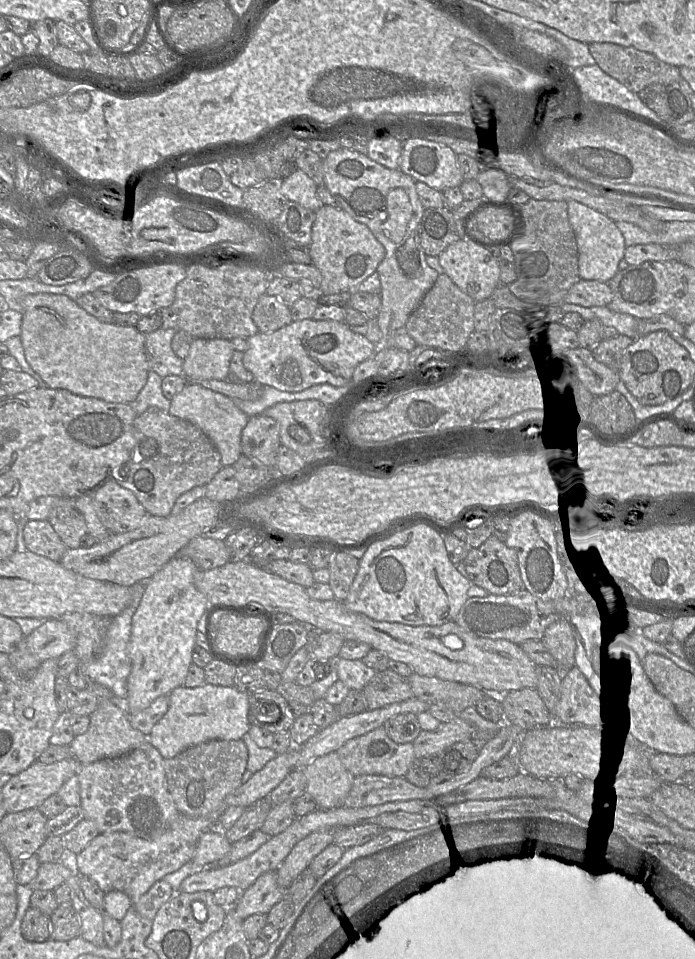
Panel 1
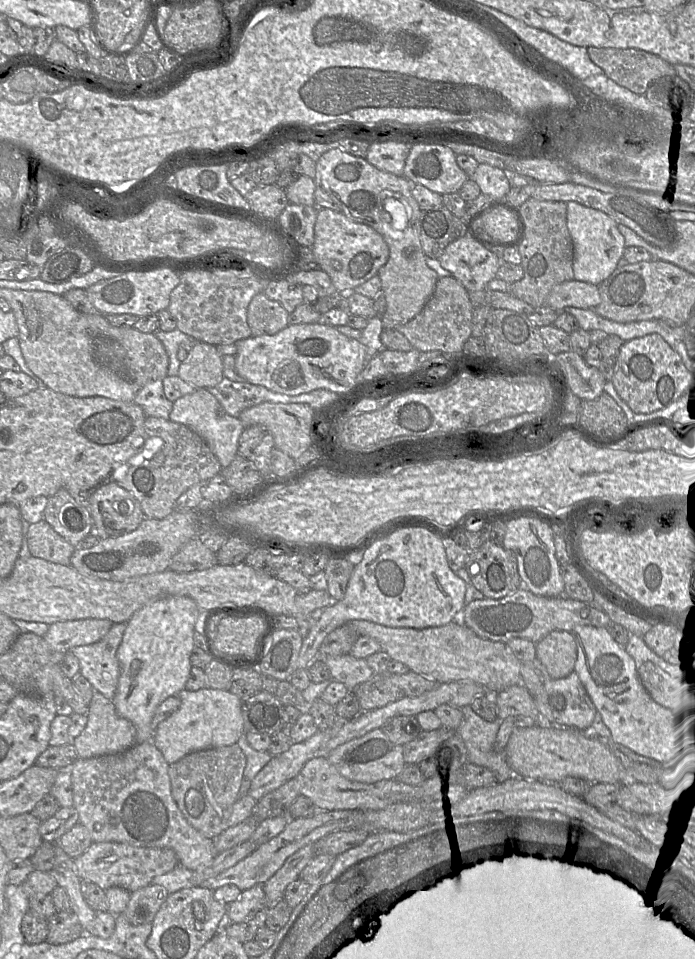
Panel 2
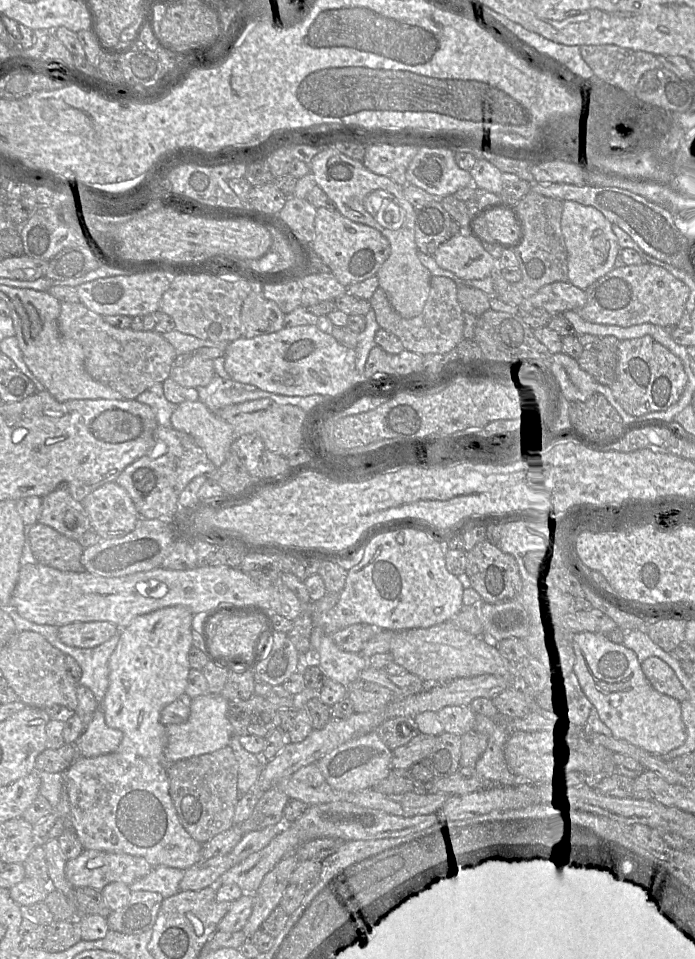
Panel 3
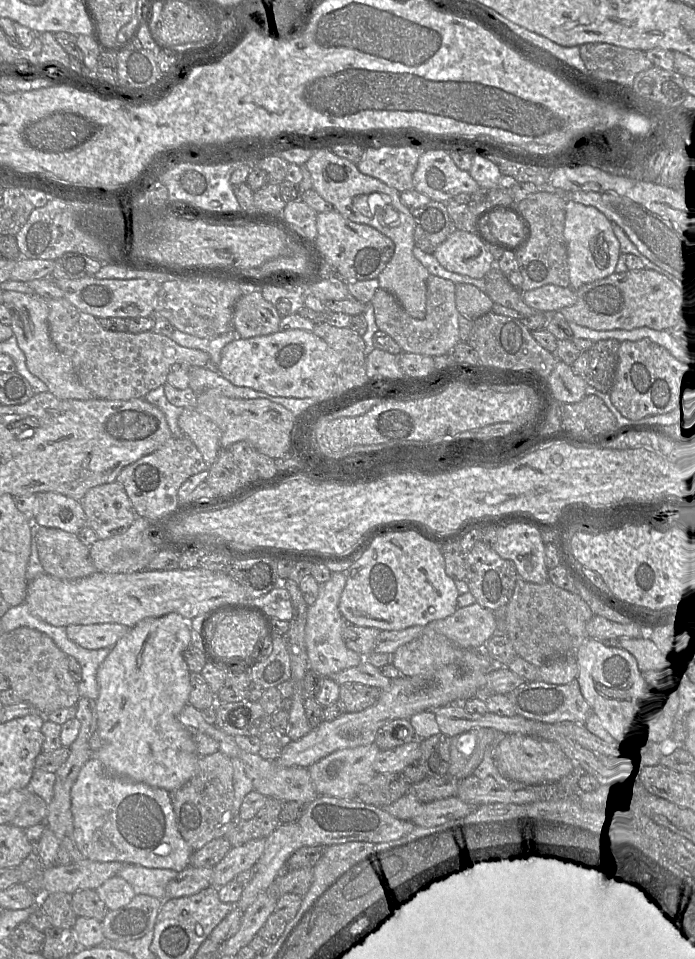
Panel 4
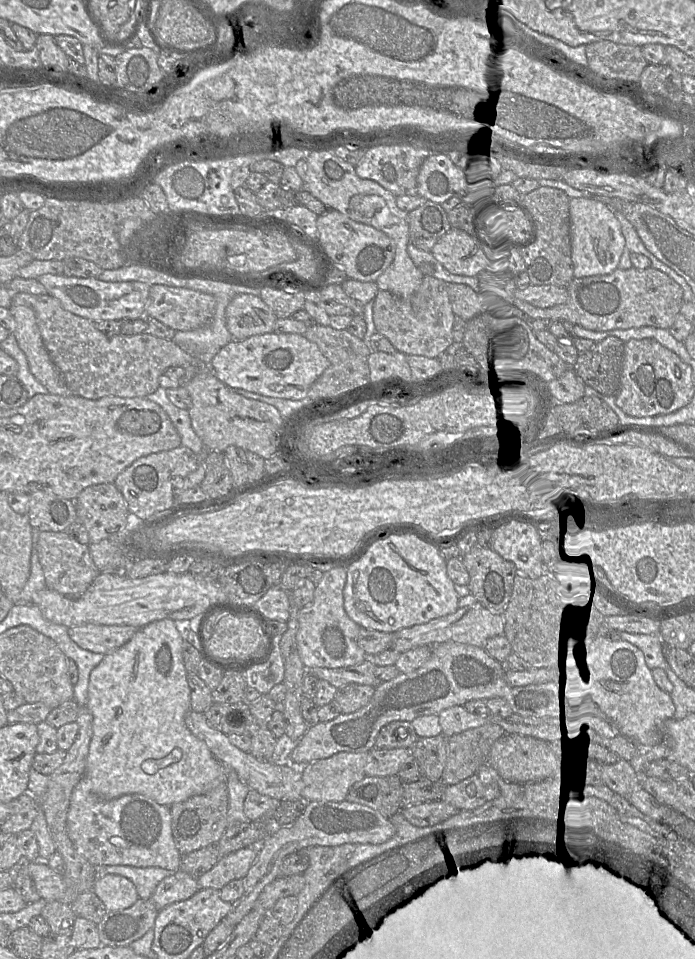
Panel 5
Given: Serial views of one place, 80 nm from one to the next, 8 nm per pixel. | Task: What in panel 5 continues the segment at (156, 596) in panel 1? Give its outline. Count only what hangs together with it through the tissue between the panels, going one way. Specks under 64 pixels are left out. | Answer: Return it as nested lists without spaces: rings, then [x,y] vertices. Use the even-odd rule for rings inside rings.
[[[163,619],[138,628],[132,638],[118,649],[106,654],[102,661],[91,671],[88,685],[87,708],[93,716],[93,736],[89,746],[85,776],[90,780],[92,792],[103,800],[111,800],[126,794],[141,794],[158,804],[171,806],[185,801],[192,796],[207,793],[221,782],[226,782],[227,767],[211,753],[204,741],[193,735],[184,722],[185,714],[190,709],[190,687],[187,682],[187,671],[182,658],[184,639],[178,631],[175,621]]]

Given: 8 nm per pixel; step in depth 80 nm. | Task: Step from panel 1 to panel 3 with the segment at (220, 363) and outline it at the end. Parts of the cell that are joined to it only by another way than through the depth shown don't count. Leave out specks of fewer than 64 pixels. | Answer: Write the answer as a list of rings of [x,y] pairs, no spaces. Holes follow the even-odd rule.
[[[187,352],[187,353],[192,353],[192,358],[188,362],[188,364],[180,366],[180,367],[172,367],[170,371],[170,378],[174,380],[176,383],[178,383],[179,385],[186,388],[196,388],[196,387],[208,385],[210,381],[212,380],[213,376],[215,375],[213,360],[208,359],[207,357],[202,357],[197,352]]]

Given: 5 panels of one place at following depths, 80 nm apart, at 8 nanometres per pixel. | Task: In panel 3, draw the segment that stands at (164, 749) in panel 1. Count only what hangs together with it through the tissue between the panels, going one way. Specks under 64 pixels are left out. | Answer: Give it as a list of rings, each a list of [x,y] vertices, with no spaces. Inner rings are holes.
[[[208,693],[191,699],[188,719],[180,724],[165,725],[167,743],[164,755],[166,760],[173,764],[179,760],[211,753],[228,746],[233,736],[231,724],[227,719],[228,705],[229,701],[220,694]]]

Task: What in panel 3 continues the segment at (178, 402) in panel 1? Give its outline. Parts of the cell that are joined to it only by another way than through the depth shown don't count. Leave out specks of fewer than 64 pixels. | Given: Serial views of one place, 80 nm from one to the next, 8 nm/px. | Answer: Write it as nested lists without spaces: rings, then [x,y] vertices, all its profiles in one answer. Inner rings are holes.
[[[200,400],[179,404],[172,413],[171,424],[190,435],[216,468],[225,462],[234,441],[233,428]]]

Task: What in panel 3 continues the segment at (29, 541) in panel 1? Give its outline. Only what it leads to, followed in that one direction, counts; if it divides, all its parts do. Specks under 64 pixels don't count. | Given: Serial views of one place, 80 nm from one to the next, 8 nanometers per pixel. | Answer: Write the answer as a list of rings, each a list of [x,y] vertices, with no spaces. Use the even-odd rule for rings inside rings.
[[[42,523],[30,528],[30,547],[36,560],[64,572],[85,572],[81,557],[85,548]]]

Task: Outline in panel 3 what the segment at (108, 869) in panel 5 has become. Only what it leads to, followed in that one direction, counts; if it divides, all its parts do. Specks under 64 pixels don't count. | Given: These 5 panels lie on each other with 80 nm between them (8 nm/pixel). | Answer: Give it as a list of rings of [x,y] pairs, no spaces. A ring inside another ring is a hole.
[[[155,866],[149,874],[129,885],[132,892],[144,890],[160,893],[168,898],[180,891],[179,885],[185,871],[169,866]]]

